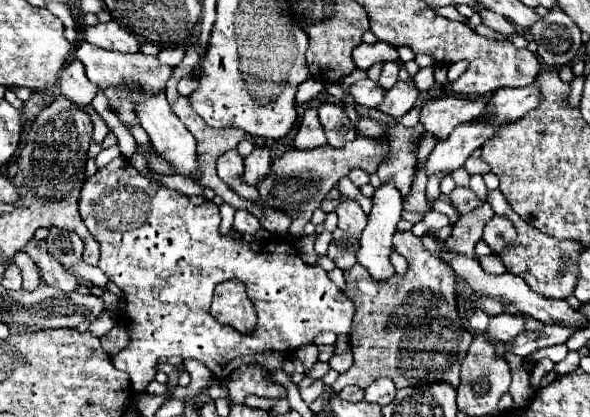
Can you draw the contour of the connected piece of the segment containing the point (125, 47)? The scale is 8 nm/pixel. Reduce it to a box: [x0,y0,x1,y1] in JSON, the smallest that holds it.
[84,19,140,53]

